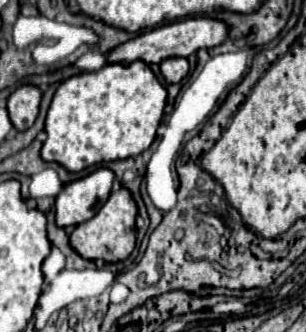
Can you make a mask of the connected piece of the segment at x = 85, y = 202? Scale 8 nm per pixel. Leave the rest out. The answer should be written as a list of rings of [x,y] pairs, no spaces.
[[[97,168],[95,172],[65,184],[55,202],[55,222],[61,228],[67,228],[93,218],[107,202],[113,182],[115,174],[109,168]]]

